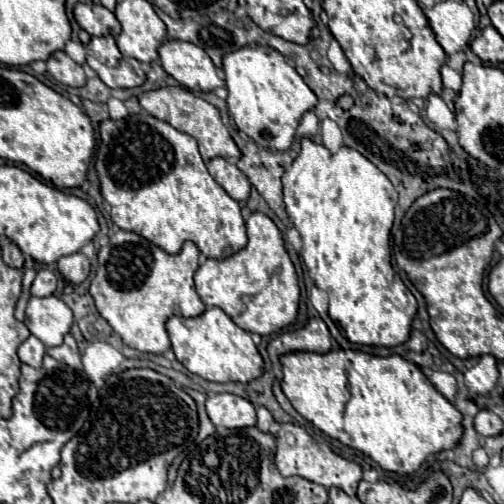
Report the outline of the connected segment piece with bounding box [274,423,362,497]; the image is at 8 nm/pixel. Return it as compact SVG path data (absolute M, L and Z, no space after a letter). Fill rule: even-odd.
M282 423L280 429L274 433L274 439L276 439L276 469L280 471L282 477L292 477L292 475L298 475L298 477L304 477L312 483L318 483L326 489L330 487L338 487L342 489L346 495L356 495L356 487L358 483L362 481L362 469L358 463L354 461L348 461L348 459L342 459L340 455L332 453L330 449L322 451L316 441L298 425L294 423ZM288 435L294 437L294 441L288 441Z

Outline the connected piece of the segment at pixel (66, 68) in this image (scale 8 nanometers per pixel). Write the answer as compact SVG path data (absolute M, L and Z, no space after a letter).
M56 51L48 61L48 73L58 81L58 83L64 83L64 85L70 85L70 87L82 87L86 83L86 75L84 75L84 69L74 63L64 51Z

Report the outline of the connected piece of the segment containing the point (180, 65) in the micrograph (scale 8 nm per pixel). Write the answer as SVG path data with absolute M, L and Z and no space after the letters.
M164 41L158 49L164 71L172 75L182 87L194 93L208 93L224 87L224 81L216 75L212 59L204 49L186 41Z

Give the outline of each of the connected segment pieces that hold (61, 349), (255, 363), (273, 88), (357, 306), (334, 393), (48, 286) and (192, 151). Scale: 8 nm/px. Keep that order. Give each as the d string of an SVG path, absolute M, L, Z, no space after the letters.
M66 335L62 345L58 345L58 347L50 347L50 349L48 349L48 355L52 355L56 361L62 361L62 363L66 363L68 367L72 367L72 369L76 369L76 371L82 369L80 351L78 351L76 339L74 339L72 335Z
M208 307L200 317L186 319L186 317L170 317L166 323L172 351L176 353L176 359L194 375L216 381L216 383L250 383L262 377L264 361L250 337L244 329L240 329L222 309Z
M244 47L224 55L224 73L230 117L236 121L238 129L264 149L288 151L302 115L312 111L318 103L294 65L274 49L266 53L262 47Z
M302 139L302 151L282 177L284 205L290 223L302 237L302 259L314 285L328 293L328 315L340 333L356 345L396 347L410 337L418 303L390 263L390 229L398 193L390 179L364 155L350 147L330 153L324 145Z
M344 349L330 353L288 353L280 357L282 361L282 391L294 405L294 409L308 419L314 427L342 445L362 451L372 457L384 471L398 475L412 475L420 469L430 453L440 453L444 449L454 449L462 435L462 413L428 381L420 367L412 361L390 355L374 357L362 351L350 349L350 359Z
M40 269L36 273L36 279L34 279L32 287L30 287L30 295L48 297L48 295L52 295L56 291L56 285L58 285L56 273L50 271L50 269Z
M144 111L122 121L102 121L94 167L100 179L102 197L110 205L110 217L120 229L146 237L170 255L178 253L184 241L192 241L200 253L210 259L224 259L246 247L246 225L240 205L210 177L198 153L196 139L182 131L176 131L172 125Z

